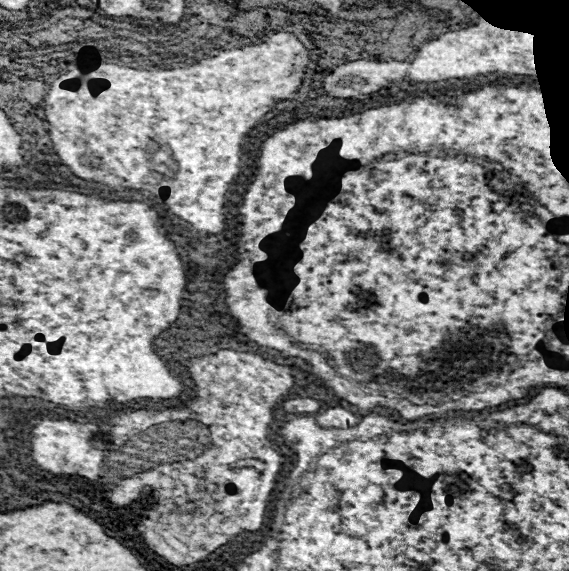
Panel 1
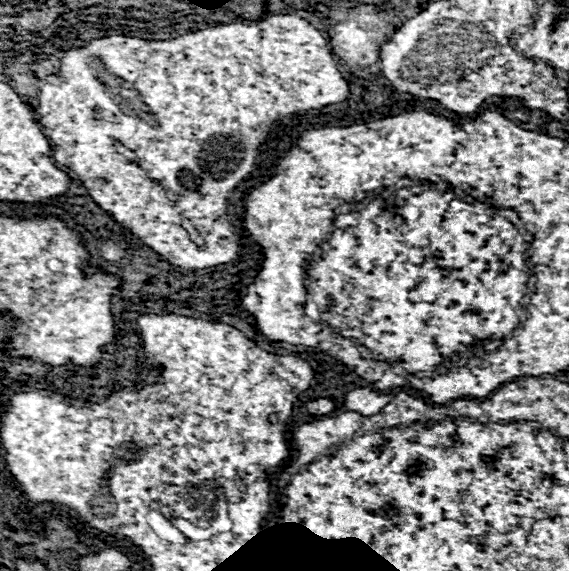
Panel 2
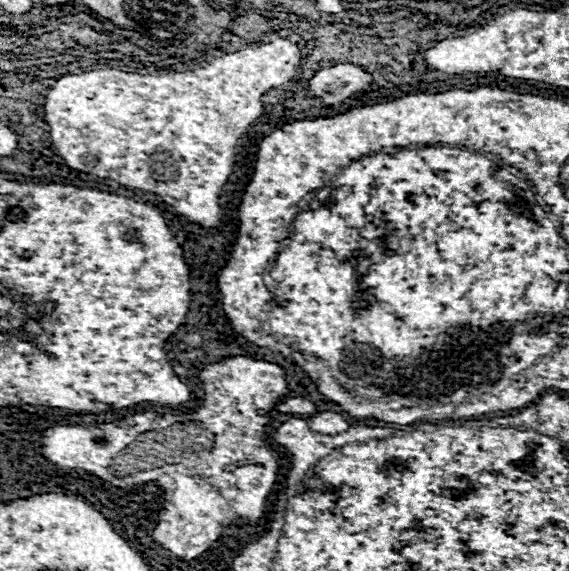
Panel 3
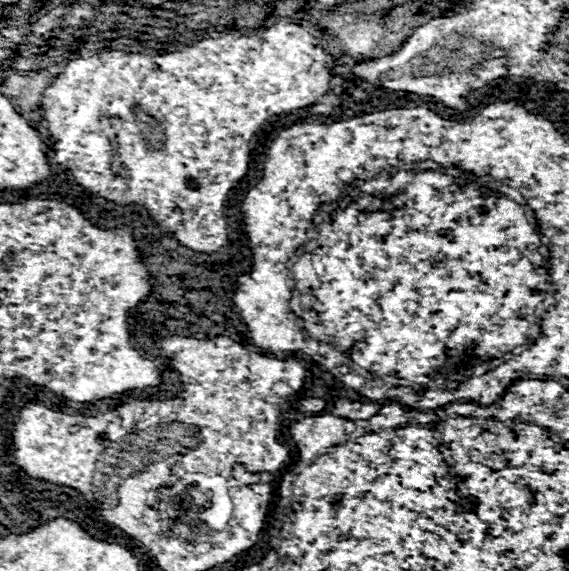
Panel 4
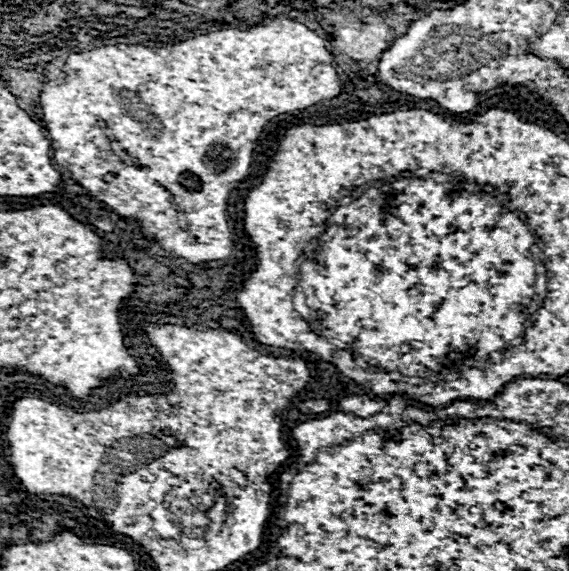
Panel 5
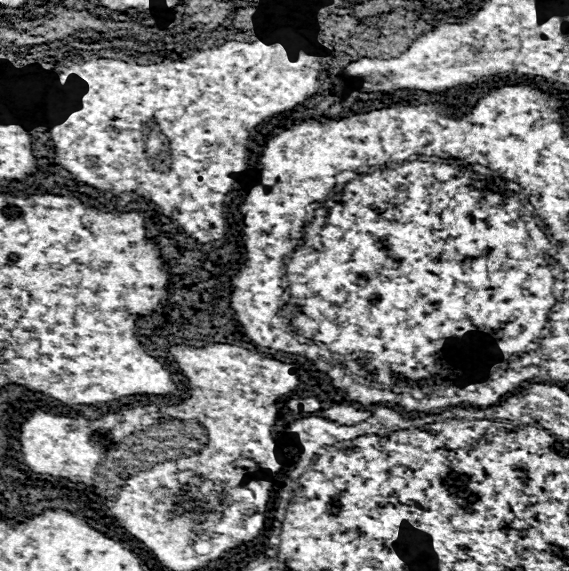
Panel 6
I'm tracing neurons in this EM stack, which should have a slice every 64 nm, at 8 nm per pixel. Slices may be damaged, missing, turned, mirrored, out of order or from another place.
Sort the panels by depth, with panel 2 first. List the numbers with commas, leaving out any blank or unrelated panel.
2, 5, 4, 6, 1, 3

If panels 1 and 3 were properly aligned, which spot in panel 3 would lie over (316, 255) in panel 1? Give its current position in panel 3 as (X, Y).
(316, 255)

